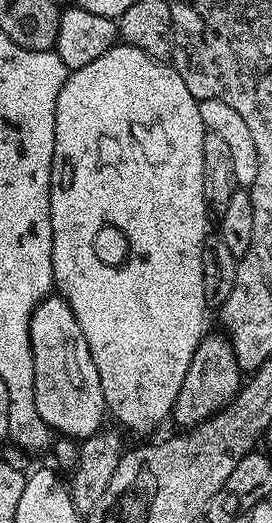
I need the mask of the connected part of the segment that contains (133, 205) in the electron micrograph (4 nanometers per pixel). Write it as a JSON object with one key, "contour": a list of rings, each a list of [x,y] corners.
{"contour":[[[117,44],[102,56],[98,56],[98,60],[94,60],[94,64],[86,64],[86,68],[78,68],[69,73],[66,84],[62,84],[62,92],[58,92],[58,104],[56,105],[56,115],[54,116],[54,160],[52,161],[52,175],[50,176],[50,224],[52,225],[52,280],[55,289],[58,291],[59,297],[65,298],[70,304],[70,308],[74,312],[74,316],[78,320],[78,328],[82,328],[82,336],[86,336],[86,344],[90,348],[90,356],[94,356],[94,368],[98,368],[98,380],[102,384],[102,396],[104,397],[104,405],[107,413],[112,414],[121,422],[121,427],[126,426],[133,430],[136,434],[148,434],[155,428],[159,422],[168,422],[174,404],[178,400],[178,392],[182,392],[182,380],[186,380],[186,372],[190,368],[190,360],[194,360],[194,352],[198,348],[198,344],[204,339],[206,327],[204,327],[204,313],[206,307],[204,305],[204,293],[202,292],[202,248],[204,247],[205,238],[209,237],[208,230],[208,214],[210,215],[210,207],[204,198],[204,165],[202,164],[202,140],[205,136],[205,128],[202,124],[202,112],[200,111],[200,103],[194,96],[190,96],[190,88],[186,88],[186,84],[182,84],[182,76],[178,76],[178,72],[171,65],[165,64],[163,61],[146,56],[146,52],[142,52],[133,46],[125,46]]]}

